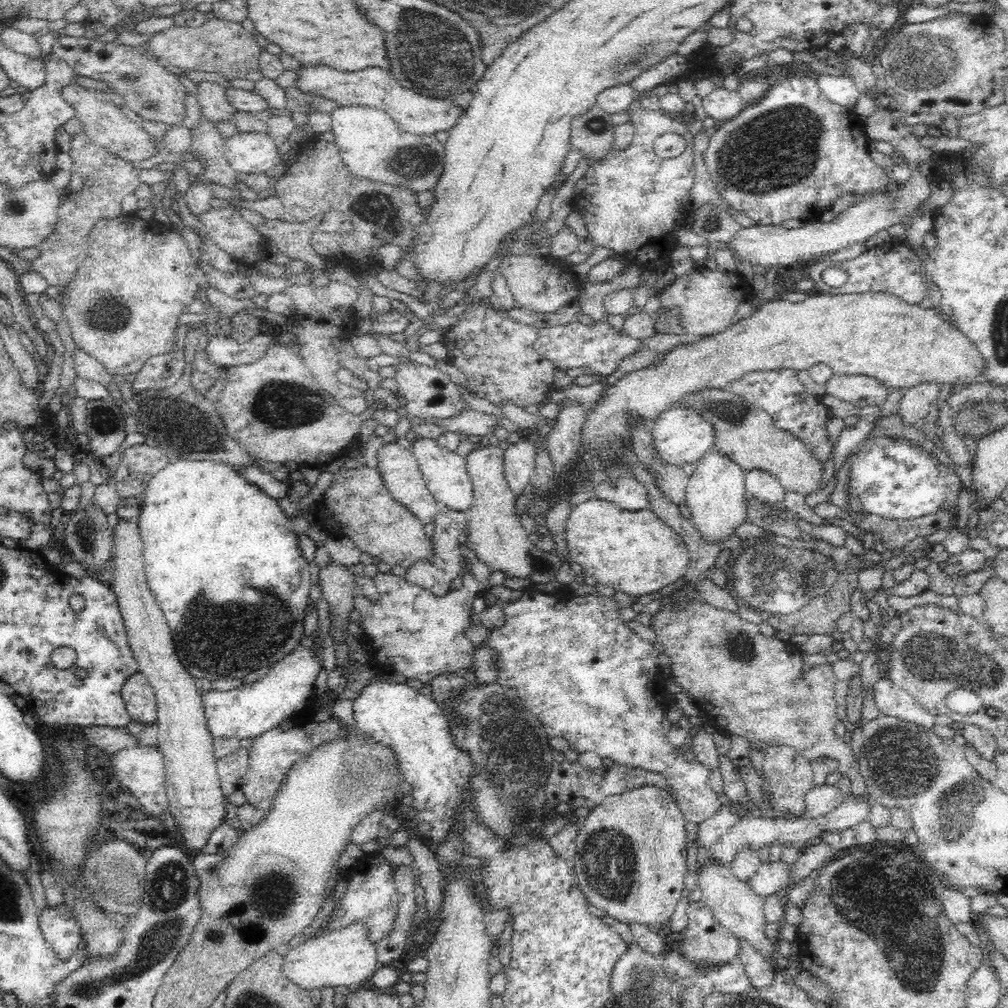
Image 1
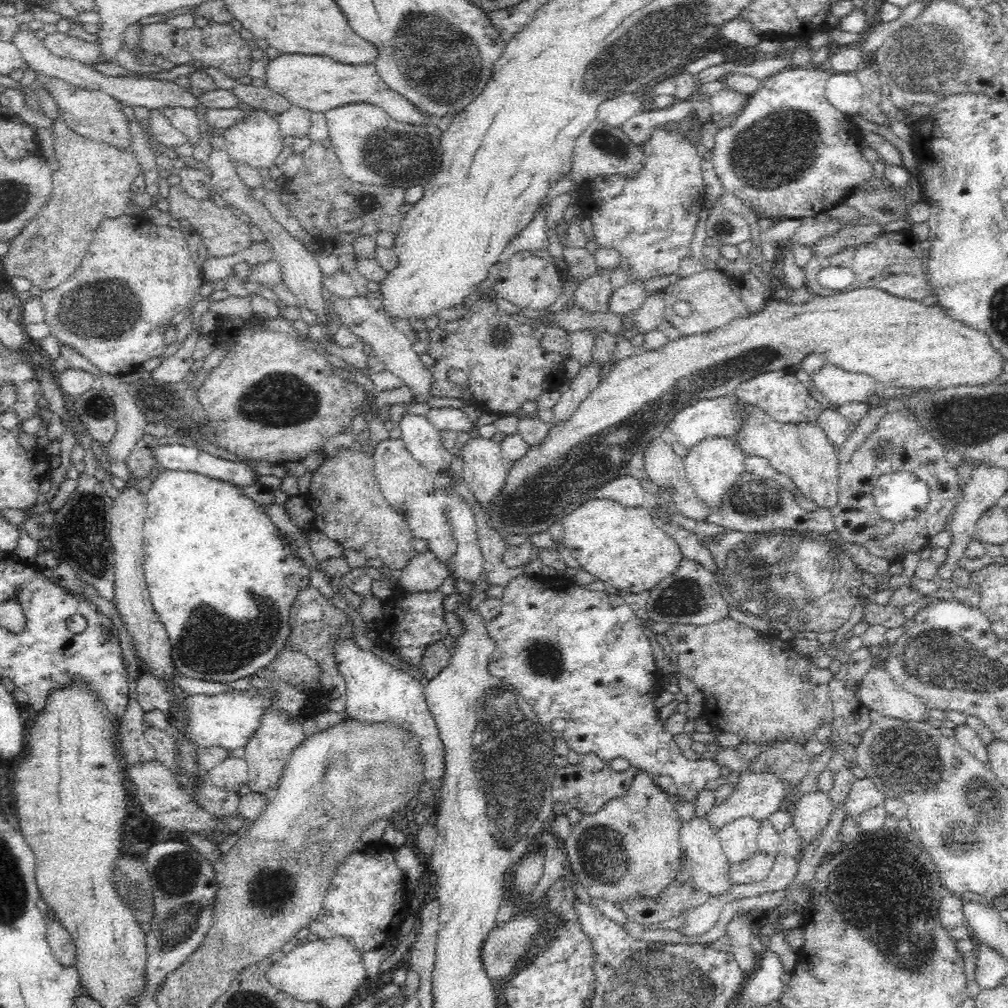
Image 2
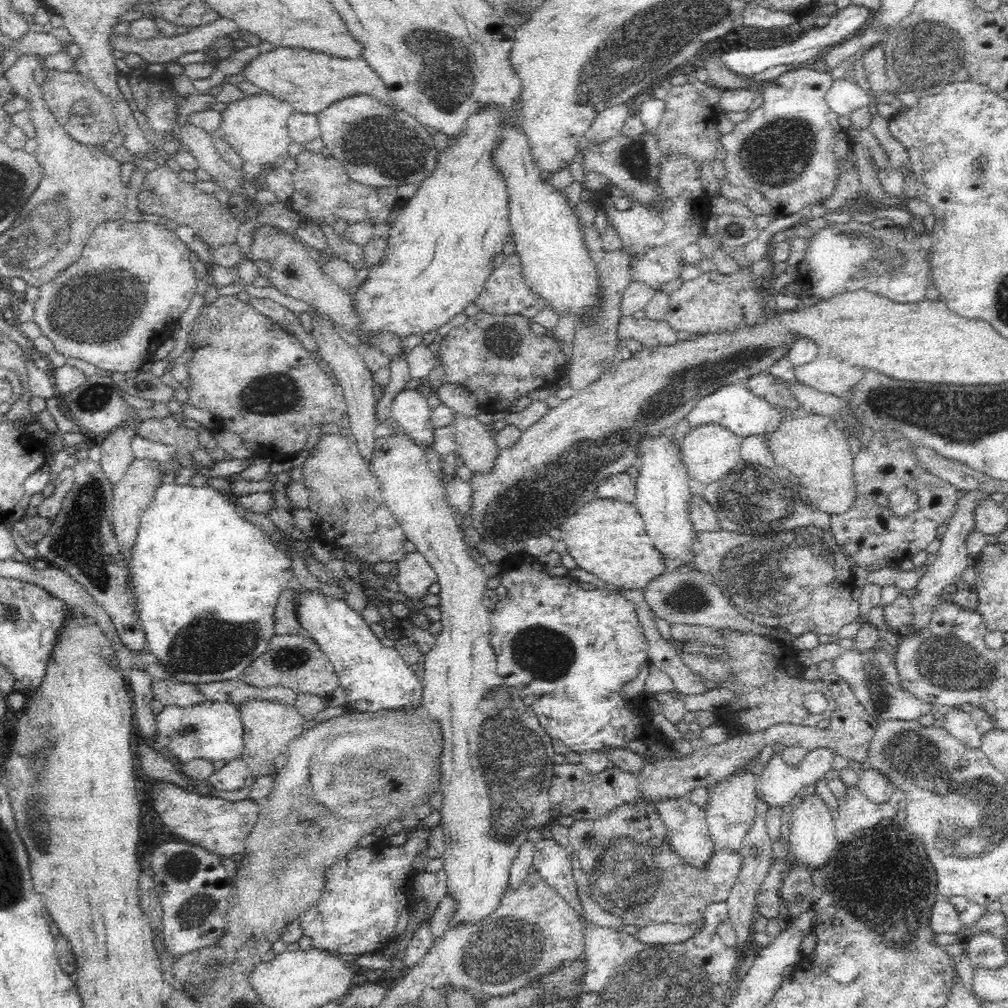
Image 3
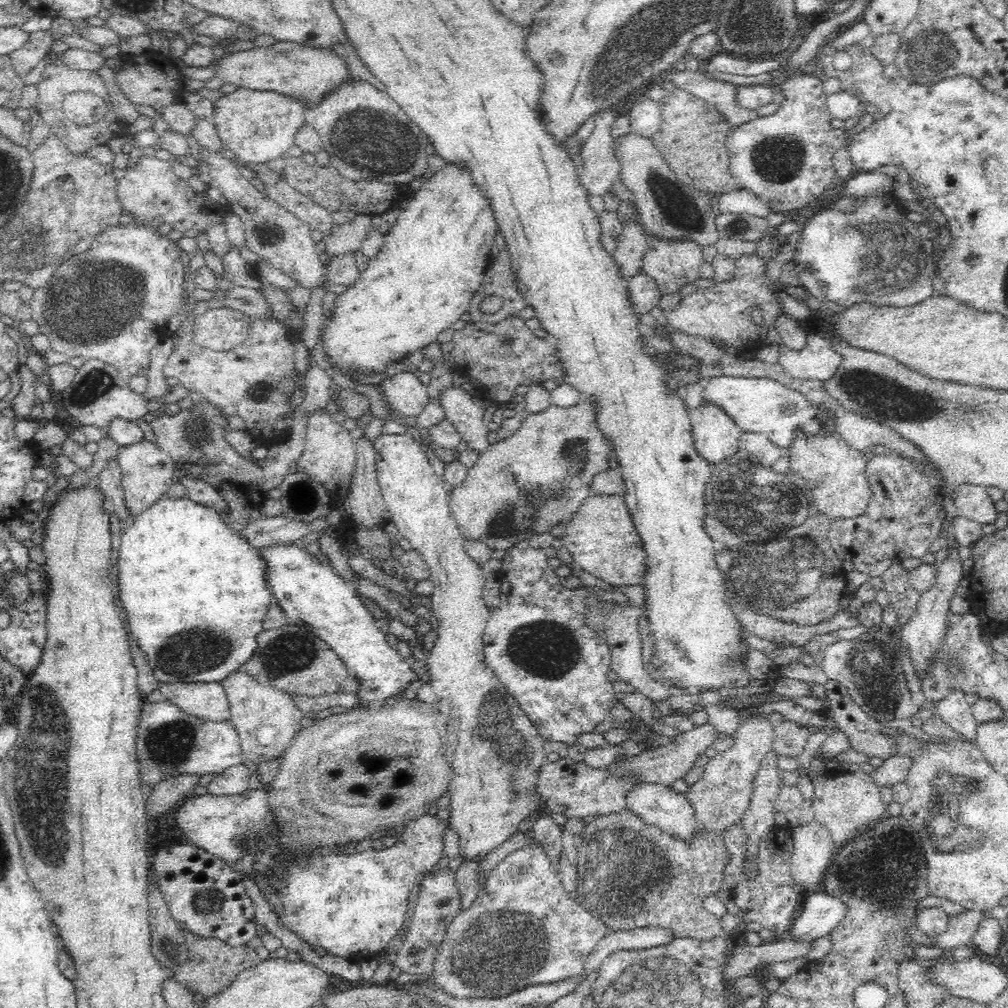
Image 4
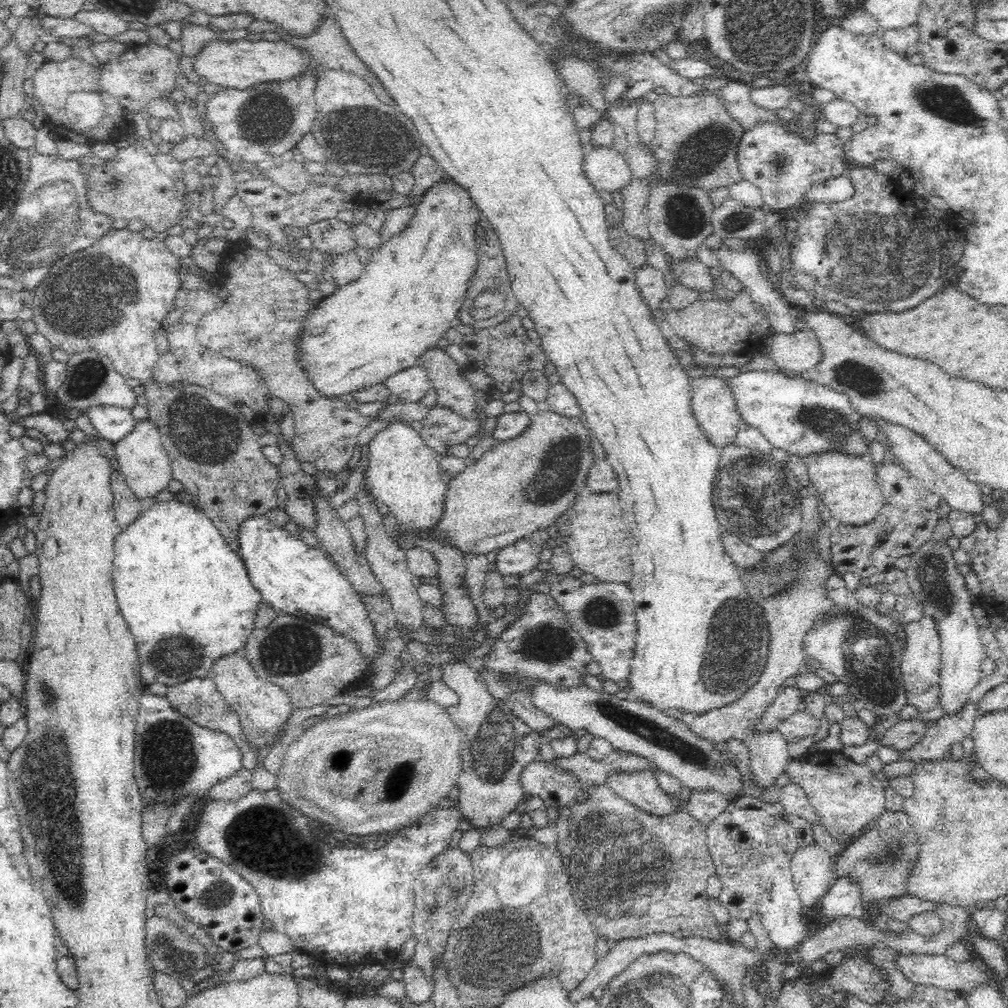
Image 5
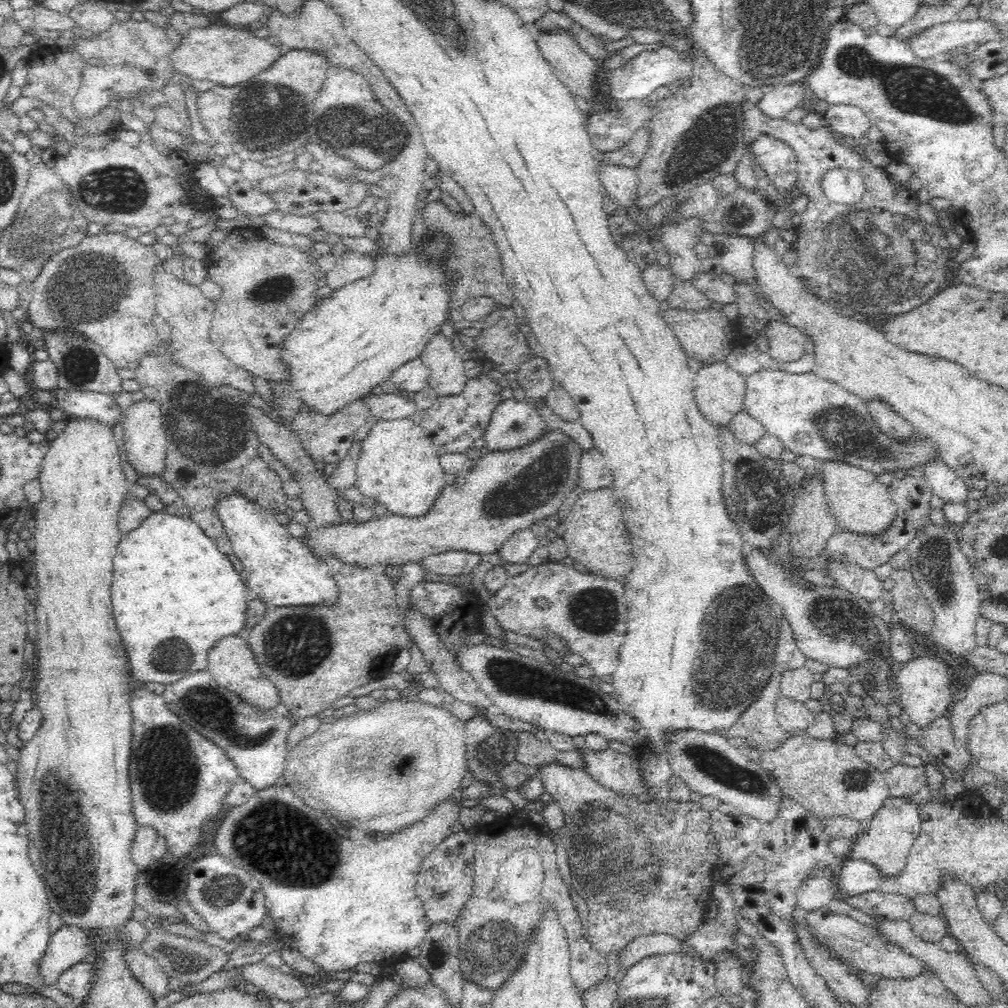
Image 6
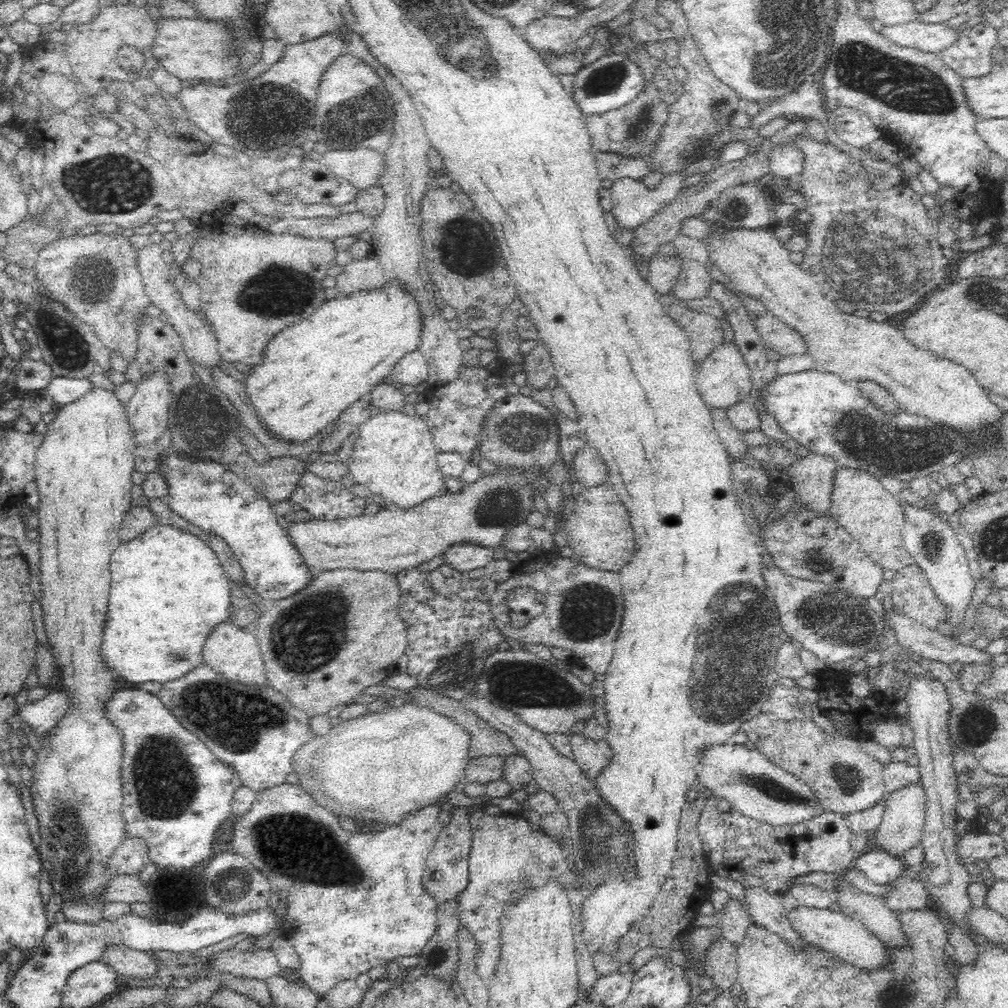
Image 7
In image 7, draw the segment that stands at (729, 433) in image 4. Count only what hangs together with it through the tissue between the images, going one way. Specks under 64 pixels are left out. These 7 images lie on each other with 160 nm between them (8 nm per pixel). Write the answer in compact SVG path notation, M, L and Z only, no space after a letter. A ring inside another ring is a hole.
M724 342L716 347L703 361L697 364L695 384L702 400L708 408L720 408L725 411L734 403L747 401L751 389L751 376L742 351L735 343Z

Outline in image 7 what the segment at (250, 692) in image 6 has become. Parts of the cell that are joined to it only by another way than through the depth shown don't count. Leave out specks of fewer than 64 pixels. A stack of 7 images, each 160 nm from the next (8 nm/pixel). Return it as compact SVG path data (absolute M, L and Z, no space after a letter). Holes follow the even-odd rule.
M230 620L218 623L206 639L201 654L203 662L227 680L259 688L268 685L262 653L251 626L236 626Z

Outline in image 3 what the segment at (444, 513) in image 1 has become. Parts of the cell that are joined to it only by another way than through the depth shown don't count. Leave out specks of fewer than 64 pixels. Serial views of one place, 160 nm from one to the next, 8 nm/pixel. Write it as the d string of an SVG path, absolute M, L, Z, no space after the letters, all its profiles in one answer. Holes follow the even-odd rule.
M418 551L404 555L393 577L399 585L399 591L414 602L428 594L428 587L437 582L435 570Z

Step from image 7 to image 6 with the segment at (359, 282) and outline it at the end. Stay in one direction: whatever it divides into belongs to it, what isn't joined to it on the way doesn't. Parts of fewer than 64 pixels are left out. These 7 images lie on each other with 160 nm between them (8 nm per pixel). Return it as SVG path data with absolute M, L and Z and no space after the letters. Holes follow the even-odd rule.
M348 250L340 260L336 261L334 269L327 273L327 286L334 291L340 290L342 286L371 276L374 272L374 255L362 255Z

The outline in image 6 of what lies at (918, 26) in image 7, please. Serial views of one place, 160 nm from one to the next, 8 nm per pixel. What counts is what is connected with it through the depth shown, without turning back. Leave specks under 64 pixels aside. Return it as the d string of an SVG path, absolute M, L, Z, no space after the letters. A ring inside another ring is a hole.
M980 18L971 21L952 21L944 24L937 24L919 32L917 35L909 36L907 44L922 59L930 57L942 57L948 50L968 47L972 44L984 44L989 40L1003 38L999 36L998 23Z

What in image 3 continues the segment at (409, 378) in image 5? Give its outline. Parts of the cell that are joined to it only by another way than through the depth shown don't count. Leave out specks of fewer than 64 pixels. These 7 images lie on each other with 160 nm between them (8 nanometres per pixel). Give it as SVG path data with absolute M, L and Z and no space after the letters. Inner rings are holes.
M418 388L402 389L391 403L391 414L397 420L397 424L406 432L406 436L414 441L424 452L428 446L432 447L434 440L434 429L431 420L431 409L426 396Z

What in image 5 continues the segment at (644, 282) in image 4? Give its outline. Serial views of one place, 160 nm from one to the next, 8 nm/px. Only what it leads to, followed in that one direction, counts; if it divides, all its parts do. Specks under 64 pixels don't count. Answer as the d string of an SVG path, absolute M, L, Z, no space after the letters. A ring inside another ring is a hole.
M645 265L638 268L635 283L646 305L656 313L660 302L668 296L669 289L666 287L664 274L652 266Z

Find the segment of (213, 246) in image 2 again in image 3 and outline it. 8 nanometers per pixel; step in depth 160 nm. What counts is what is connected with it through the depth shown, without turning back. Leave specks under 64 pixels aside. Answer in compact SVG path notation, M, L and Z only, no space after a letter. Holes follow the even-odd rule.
M168 165L157 166L152 171L145 171L140 192L138 192L138 209L141 214L166 217L175 226L189 226L196 236L210 246L228 245L236 242L240 222L225 204L220 204L214 195L205 194L195 183L188 183Z

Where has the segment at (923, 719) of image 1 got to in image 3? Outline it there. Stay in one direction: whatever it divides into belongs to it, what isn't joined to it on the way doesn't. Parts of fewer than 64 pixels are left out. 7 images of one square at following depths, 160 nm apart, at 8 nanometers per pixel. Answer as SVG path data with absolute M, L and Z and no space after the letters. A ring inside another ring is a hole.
M872 647L862 654L854 648L848 649L830 663L832 664L832 672L848 683L862 707L878 721L918 721L921 716L931 713L929 703L919 700L902 687L901 677L896 663L894 663L894 656L882 648Z

